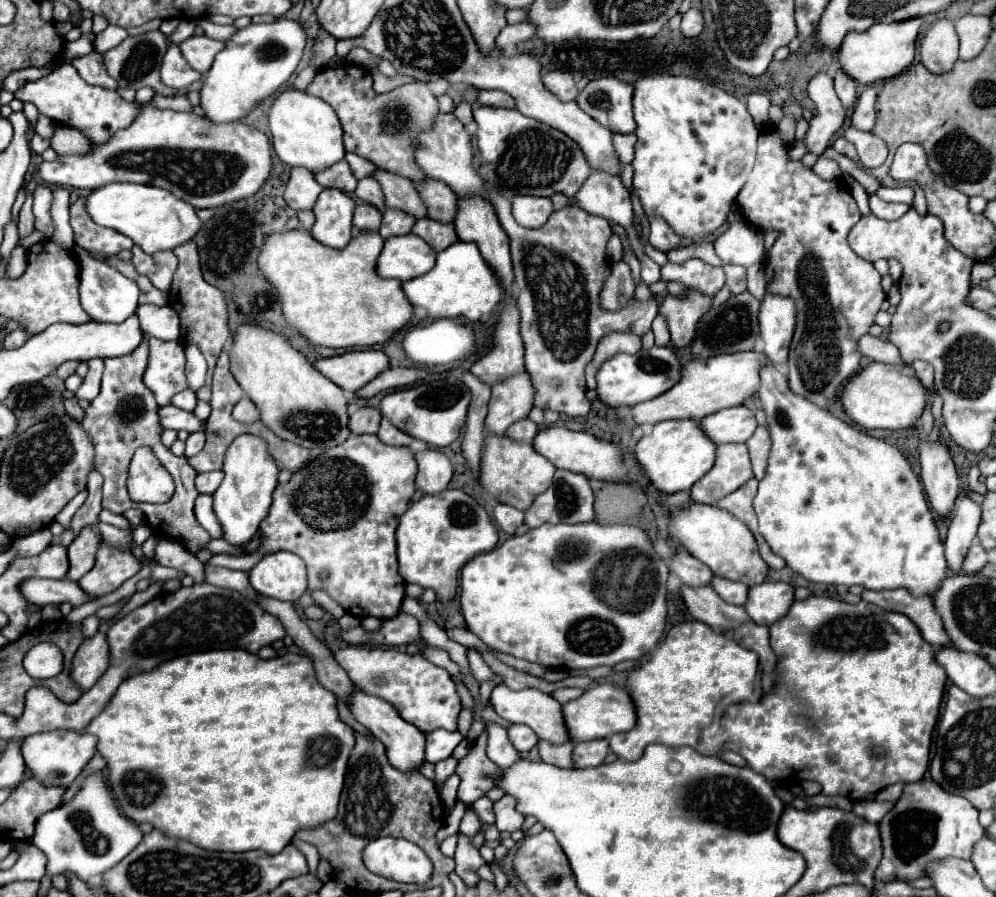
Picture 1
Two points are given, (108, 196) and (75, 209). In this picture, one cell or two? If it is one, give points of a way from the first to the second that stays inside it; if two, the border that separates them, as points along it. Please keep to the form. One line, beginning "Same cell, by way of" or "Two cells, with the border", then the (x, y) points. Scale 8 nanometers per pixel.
Two cells, with the border (87, 198), (87, 213), (98, 226), (103, 226), (128, 236), (128, 238), (135, 242), (135, 245)

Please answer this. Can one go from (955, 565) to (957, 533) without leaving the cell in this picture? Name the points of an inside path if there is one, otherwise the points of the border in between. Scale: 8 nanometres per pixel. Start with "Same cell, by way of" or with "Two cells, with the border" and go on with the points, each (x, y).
Same cell, by way of (955, 549)

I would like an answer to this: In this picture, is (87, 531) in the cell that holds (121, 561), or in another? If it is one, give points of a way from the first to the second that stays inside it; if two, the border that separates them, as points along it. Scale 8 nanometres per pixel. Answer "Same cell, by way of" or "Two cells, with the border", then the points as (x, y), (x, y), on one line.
Two cells, with the border (79, 583), (79, 581), (94, 567), (96, 554), (98, 553), (98, 548), (102, 543)

